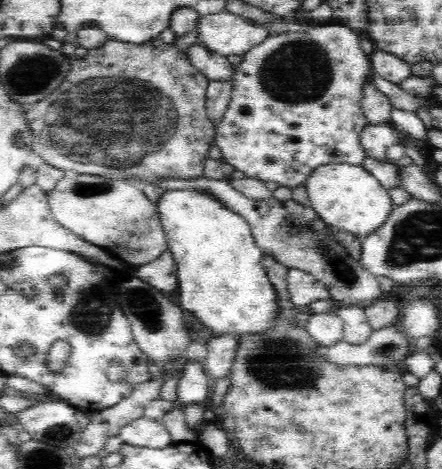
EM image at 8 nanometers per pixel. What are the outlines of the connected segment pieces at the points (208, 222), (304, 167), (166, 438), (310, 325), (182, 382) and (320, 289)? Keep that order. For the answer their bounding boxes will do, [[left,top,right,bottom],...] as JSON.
[[156,187,277,334],[216,21,373,188],[119,417,174,449],[306,312,343,346],[176,368,212,408],[287,268,330,307]]

